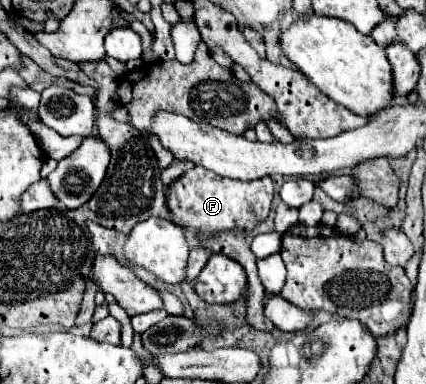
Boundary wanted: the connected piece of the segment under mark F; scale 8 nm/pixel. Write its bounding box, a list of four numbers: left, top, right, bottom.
[167,165,273,243]

